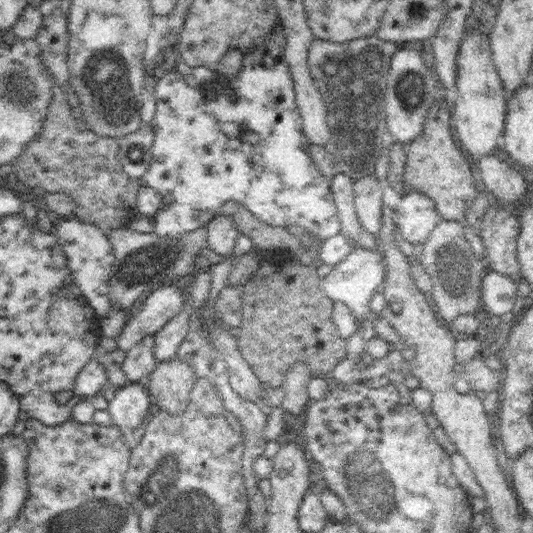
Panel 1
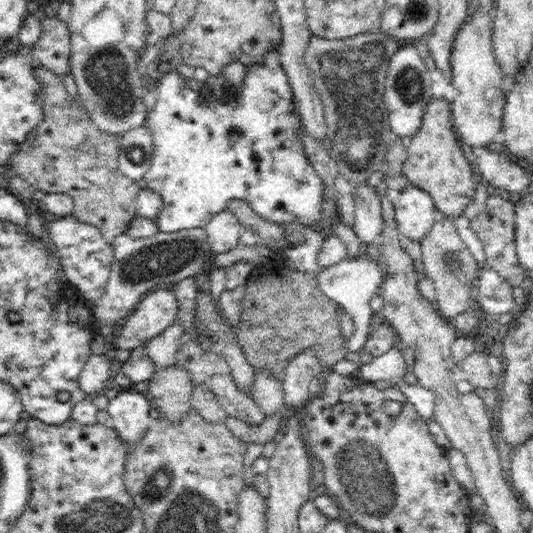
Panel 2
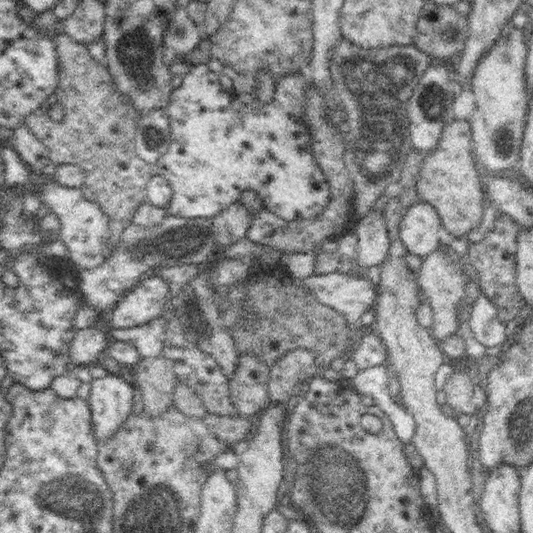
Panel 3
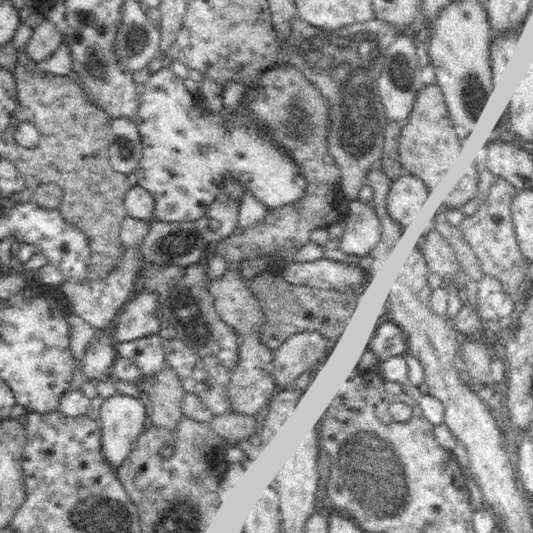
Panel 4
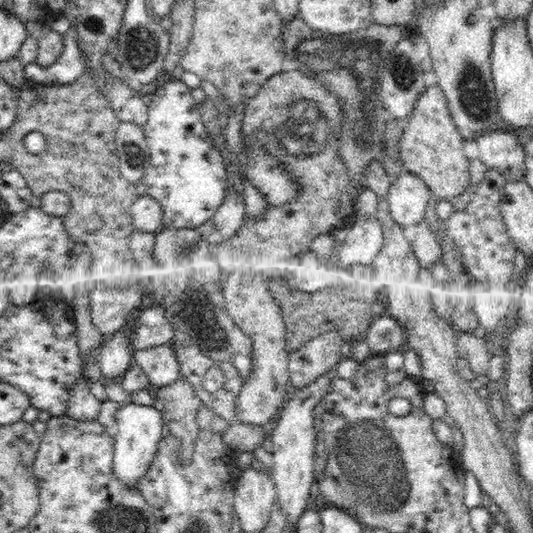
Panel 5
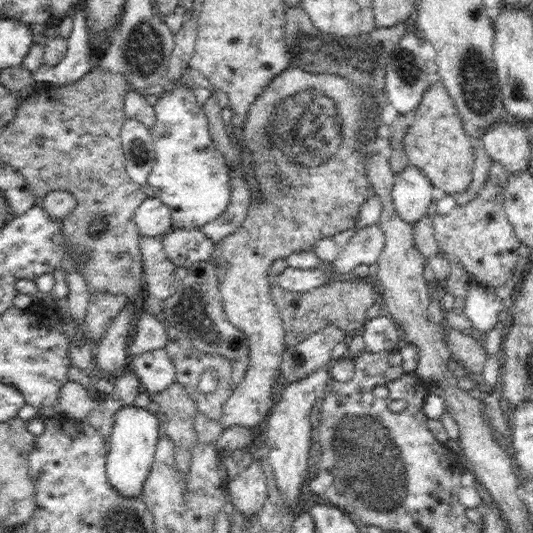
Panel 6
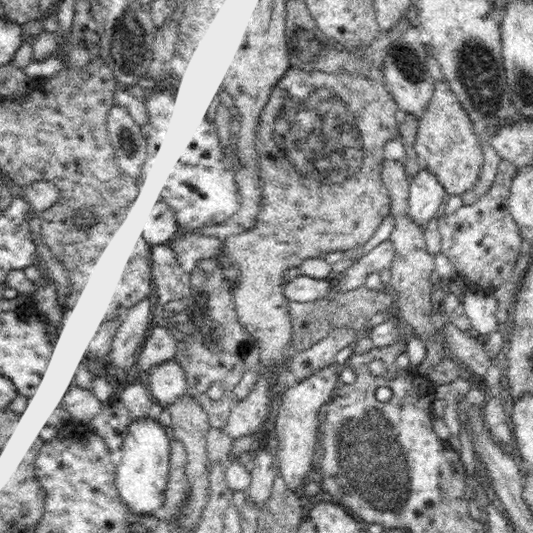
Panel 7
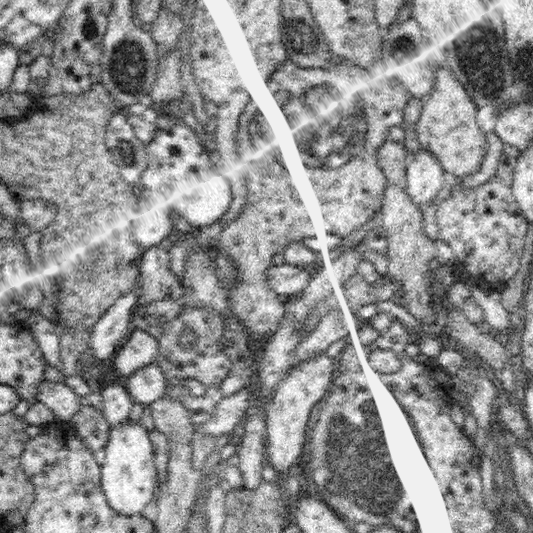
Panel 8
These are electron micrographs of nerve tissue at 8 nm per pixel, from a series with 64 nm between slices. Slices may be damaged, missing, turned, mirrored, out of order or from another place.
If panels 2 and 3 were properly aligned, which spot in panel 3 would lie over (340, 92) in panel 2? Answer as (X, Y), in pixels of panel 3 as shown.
(363, 104)

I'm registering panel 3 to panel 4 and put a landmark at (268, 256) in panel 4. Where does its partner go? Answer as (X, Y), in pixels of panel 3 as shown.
(278, 263)

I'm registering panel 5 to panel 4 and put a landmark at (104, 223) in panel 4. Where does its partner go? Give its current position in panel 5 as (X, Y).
(110, 230)

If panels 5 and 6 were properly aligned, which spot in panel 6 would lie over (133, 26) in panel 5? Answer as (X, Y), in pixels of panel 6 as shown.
(138, 26)

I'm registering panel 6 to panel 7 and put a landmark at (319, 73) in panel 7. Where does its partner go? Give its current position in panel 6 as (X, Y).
(317, 72)

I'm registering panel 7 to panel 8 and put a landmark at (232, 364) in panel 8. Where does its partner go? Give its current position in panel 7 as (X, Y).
(246, 368)

